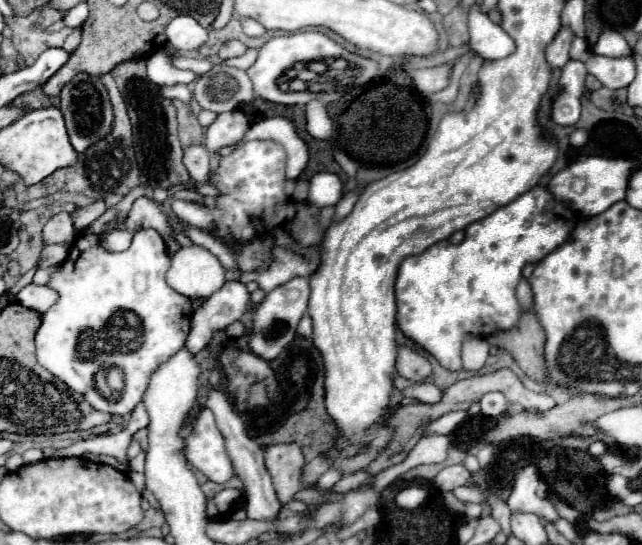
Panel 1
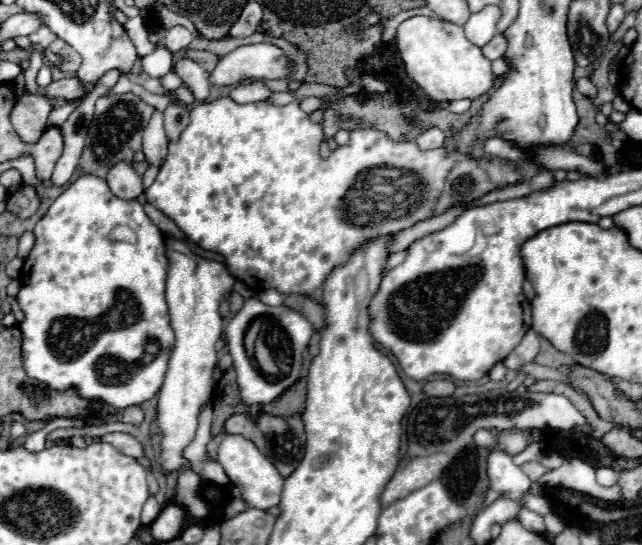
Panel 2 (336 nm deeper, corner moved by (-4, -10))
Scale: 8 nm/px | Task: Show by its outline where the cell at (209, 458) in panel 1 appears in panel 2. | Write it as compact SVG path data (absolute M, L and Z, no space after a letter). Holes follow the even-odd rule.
M226 435L218 447L218 463L224 467L230 483L242 491L242 499L248 503L248 507L270 509L280 503L284 479L250 439L244 439L242 435Z

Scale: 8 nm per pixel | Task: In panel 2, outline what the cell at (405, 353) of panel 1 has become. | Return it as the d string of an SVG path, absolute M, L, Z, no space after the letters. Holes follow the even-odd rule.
M432 379L432 381L426 381L424 385L424 395L436 395L436 397L448 397L454 393L454 383L448 381L448 379Z

